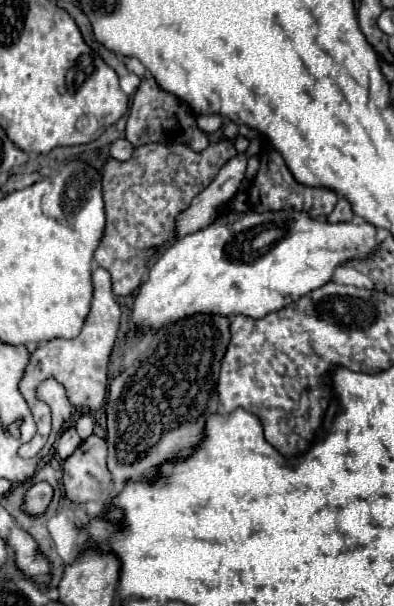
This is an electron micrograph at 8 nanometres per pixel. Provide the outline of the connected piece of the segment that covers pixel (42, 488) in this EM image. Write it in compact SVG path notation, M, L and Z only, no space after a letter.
M37 483L29 489L29 493L25 495L25 511L31 515L43 513L45 507L49 505L53 497L53 489L47 483Z

